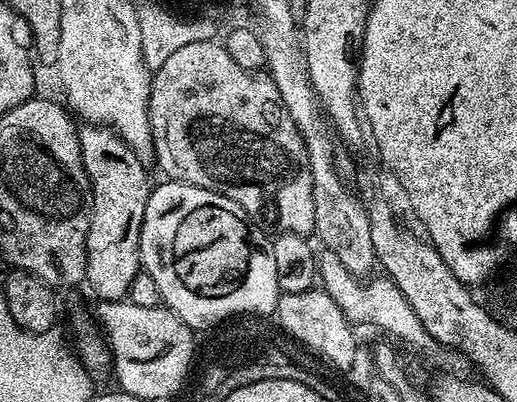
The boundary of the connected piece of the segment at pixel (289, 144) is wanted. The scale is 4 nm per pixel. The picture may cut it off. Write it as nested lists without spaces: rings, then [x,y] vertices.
[[[197,42],[181,46],[174,55],[166,58],[166,62],[162,62],[160,68],[152,72],[148,117],[150,118],[150,130],[152,131],[154,164],[155,167],[158,166],[165,172],[165,177],[168,180],[177,180],[179,184],[193,184],[199,188],[216,192],[219,196],[226,197],[245,217],[251,218],[253,221],[265,220],[268,224],[277,224],[277,229],[280,232],[293,232],[305,238],[313,235],[316,226],[316,207],[314,206],[314,182],[312,181],[312,171],[308,161],[308,151],[294,118],[290,118],[290,114],[278,94],[278,86],[274,86],[274,82],[267,71],[251,72],[242,66],[238,66],[238,62],[234,62],[234,58],[230,58],[230,54],[226,54],[223,43],[220,42],[216,42],[216,44]]]

